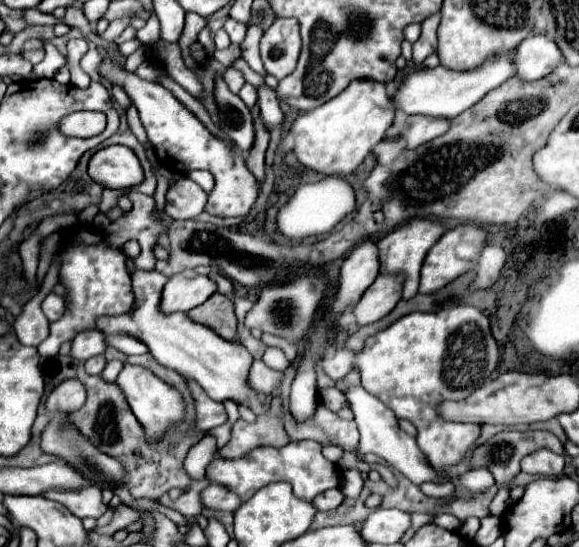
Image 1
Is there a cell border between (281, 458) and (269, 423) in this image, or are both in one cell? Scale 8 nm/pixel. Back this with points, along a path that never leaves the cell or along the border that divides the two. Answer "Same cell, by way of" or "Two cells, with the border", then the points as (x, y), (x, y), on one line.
Two cells, with the border (219, 453), (225, 459), (238, 459), (246, 456), (247, 453), (250, 453), (257, 447), (271, 446), (281, 448), (290, 442)

